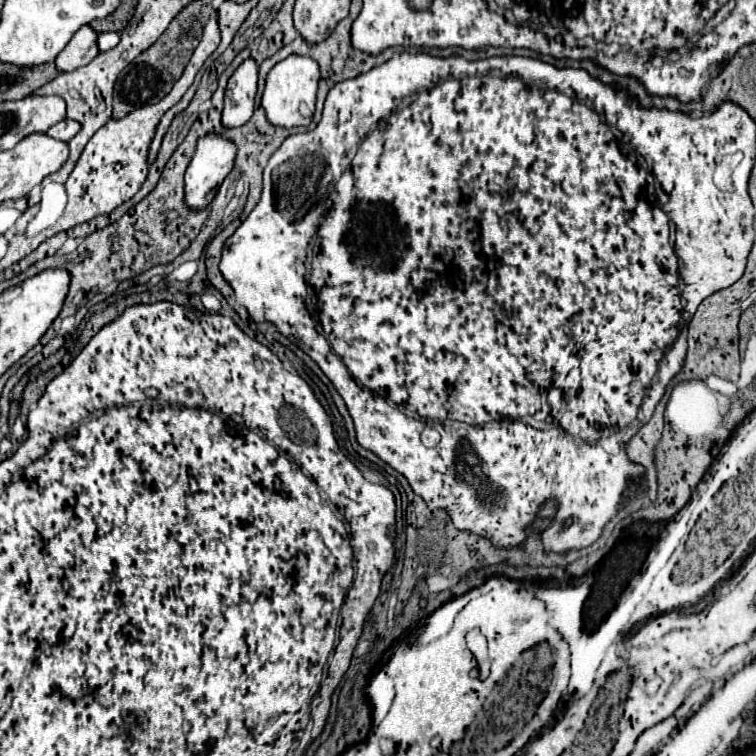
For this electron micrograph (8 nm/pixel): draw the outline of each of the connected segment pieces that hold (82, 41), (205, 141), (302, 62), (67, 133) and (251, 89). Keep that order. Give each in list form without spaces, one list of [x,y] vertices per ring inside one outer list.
[[[82,26],[72,40],[64,46],[64,50],[56,58],[58,72],[72,72],[84,64],[88,64],[98,54],[96,46],[96,32],[90,26]]]
[[[206,134],[198,140],[192,162],[186,170],[186,204],[206,208],[222,180],[230,174],[236,158],[236,144],[220,134]]]
[[[292,54],[288,58],[280,60],[268,72],[266,88],[264,88],[264,96],[262,96],[262,106],[266,110],[268,120],[274,126],[282,126],[282,128],[308,126],[312,122],[312,114],[314,114],[318,80],[320,80],[320,68],[310,56]]]
[[[62,120],[62,122],[58,122],[58,124],[54,124],[46,134],[50,136],[50,138],[56,138],[56,140],[62,140],[62,142],[68,142],[76,132],[80,130],[80,124],[78,122],[74,122],[74,120]]]
[[[254,58],[244,60],[230,76],[224,96],[222,124],[226,128],[242,126],[254,112],[254,96],[258,86],[258,64]]]

